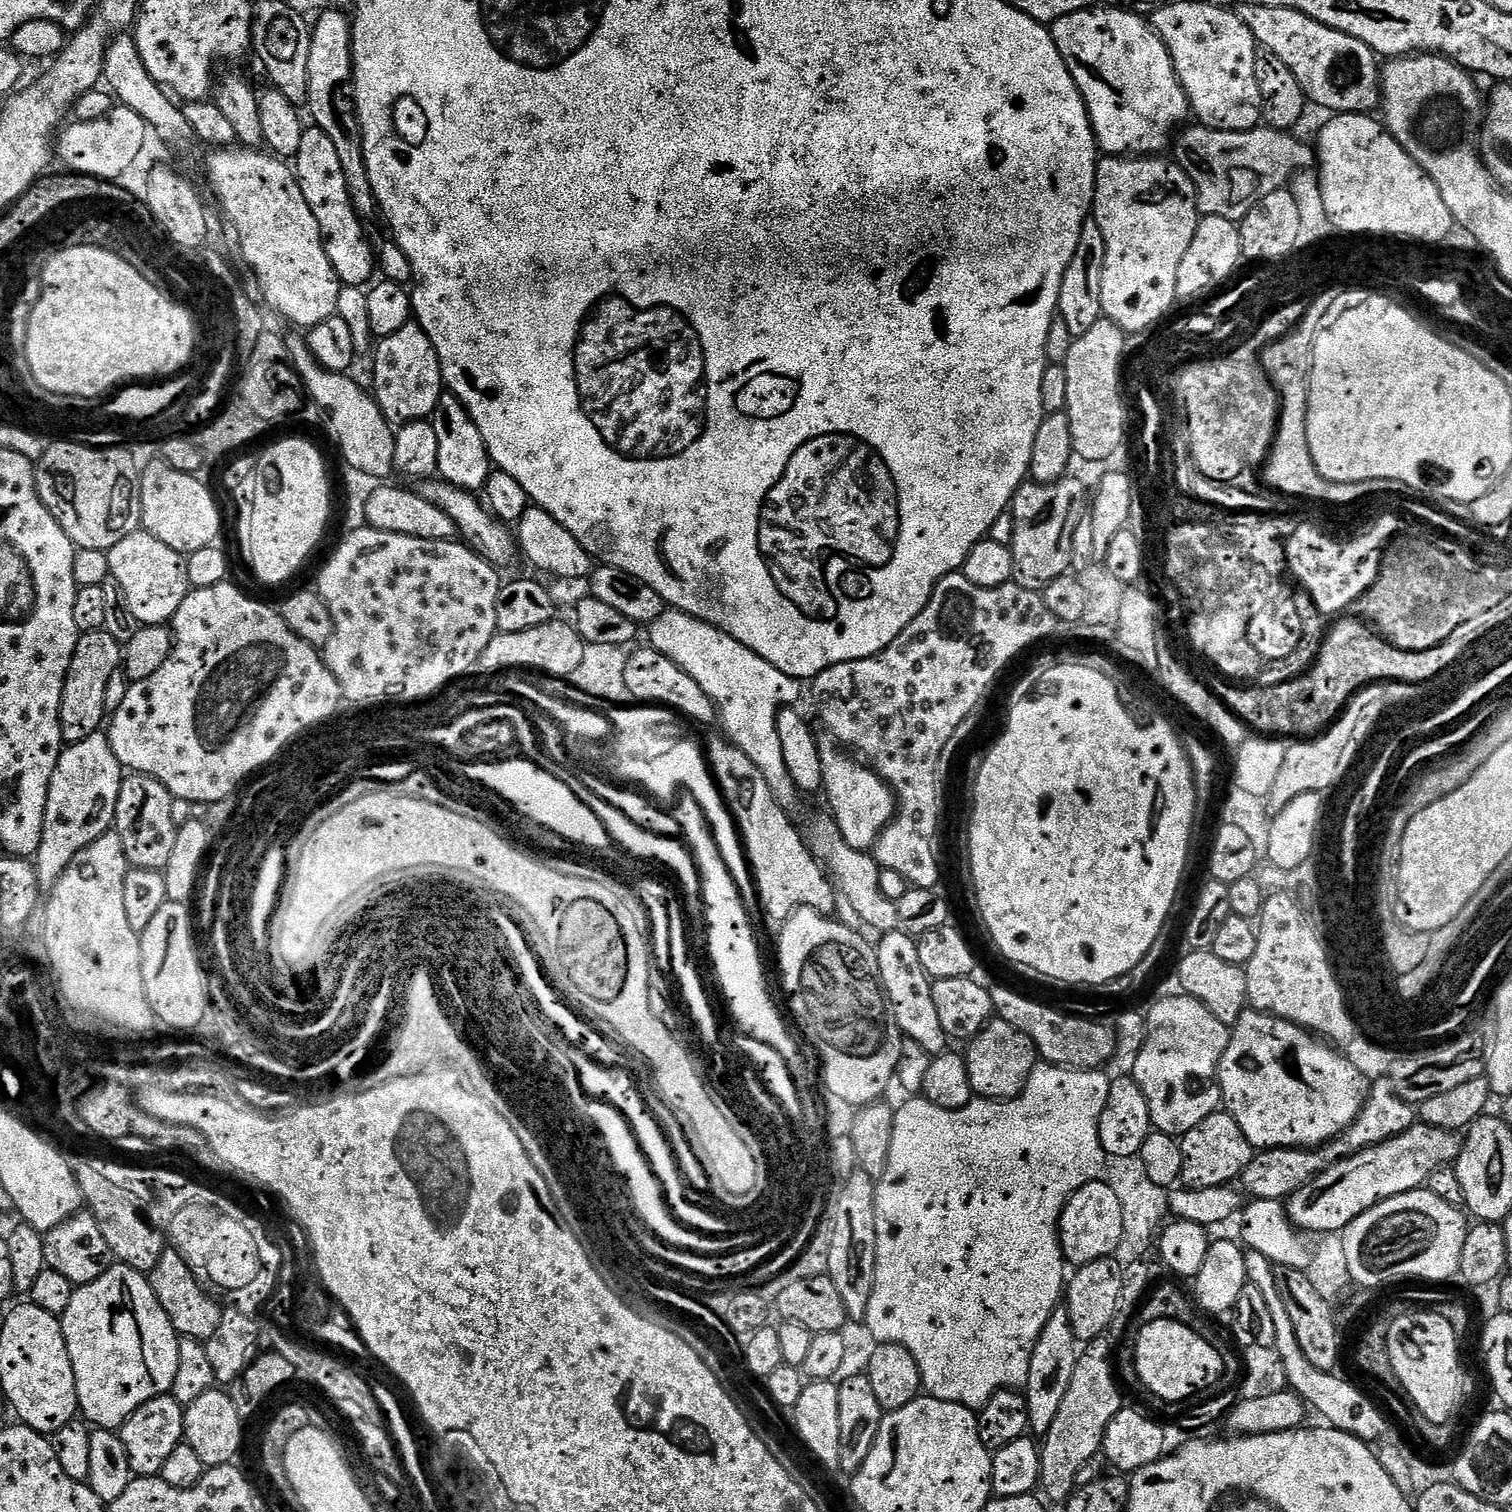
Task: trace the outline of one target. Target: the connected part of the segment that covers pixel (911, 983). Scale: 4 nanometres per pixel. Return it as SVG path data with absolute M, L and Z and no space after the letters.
M902 931L885 932L875 945L881 987L889 1005L893 1023L904 1032L907 1039L917 1042L929 1055L947 1051L948 1037L942 1030L932 998L931 979L922 970L916 940Z

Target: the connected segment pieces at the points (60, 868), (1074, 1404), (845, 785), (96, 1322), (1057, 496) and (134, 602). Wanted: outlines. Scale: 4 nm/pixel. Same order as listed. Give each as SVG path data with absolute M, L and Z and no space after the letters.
M105 731L95 732L82 742L67 745L61 751L48 787L42 841L34 857L41 889L51 890L73 858L113 827L123 777L124 769Z
M1101 1338L1091 1341L1085 1348L1079 1353L1057 1418L1042 1438L1039 1487L1042 1492L1044 1488L1043 1495L1049 1501L1067 1501L1068 1495L1078 1487L1080 1471L1103 1449L1106 1430L1122 1407L1120 1388L1116 1385L1115 1374L1112 1373L1111 1342L1108 1338Z
M824 746L820 750L822 778L824 779L822 796L828 799L829 809L827 808L827 811L835 820L838 830L842 830L842 838L846 842L850 842L850 846L865 850L871 849L879 838L880 831L896 815L896 798L892 795L891 788L884 783L884 779L876 775L871 767L865 766L859 759L845 754L839 747L831 747Z
M119 1262L113 1263L102 1278L76 1288L74 1298L70 1298L70 1306L66 1306L59 1321L70 1362L74 1366L79 1411L89 1425L119 1430L138 1406L171 1393L174 1374L178 1374L181 1337L174 1330L166 1310L162 1310L152 1289L152 1281L145 1273Z
M1075 474L1052 484L1025 482L1020 485L1010 505L1014 518L1010 547L1014 558L1012 580L1015 584L1031 592L1040 592L1071 569L1074 526L1078 519L1076 504L1087 505L1089 500L1089 489L1088 492L1084 489L1083 482Z
M138 530L118 546L114 546L108 554L111 579L116 581L124 596L124 604L137 625L167 625L174 618L178 606L188 597L188 575L184 569L185 557L181 553L170 550L166 542L158 542L148 532Z

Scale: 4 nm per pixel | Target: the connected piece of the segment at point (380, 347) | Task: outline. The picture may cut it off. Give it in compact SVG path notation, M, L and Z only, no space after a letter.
M409 322L397 333L379 337L372 358L371 387L376 405L389 424L399 426L415 420L428 420L438 406L446 385L438 354L430 338L426 338L426 330L422 330L420 324Z

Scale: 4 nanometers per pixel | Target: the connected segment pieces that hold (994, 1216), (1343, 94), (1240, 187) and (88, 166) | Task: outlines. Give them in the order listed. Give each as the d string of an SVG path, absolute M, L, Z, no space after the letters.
M1040 1062L1037 1063L1036 1069L1030 1074L1028 1084L1022 1090L1022 1094L1016 1096L1013 1100L1003 1102L976 1102L967 1104L966 1107L959 1108L958 1110L942 1110L923 1098L908 1098L908 1101L906 1101L901 1108L897 1107L895 1109L894 1134L890 1142L888 1165L882 1175L875 1181L877 1214L876 1273L874 1274L873 1293L870 1296L869 1306L866 1310L863 1322L867 1324L870 1334L873 1335L873 1338L875 1338L877 1342L881 1344L897 1344L906 1350L910 1350L910 1354L914 1354L914 1362L918 1362L918 1370L920 1371L920 1382L923 1391L927 1393L927 1395L938 1398L942 1402L958 1402L967 1408L979 1410L986 1406L986 1402L990 1402L990 1398L994 1398L994 1394L1005 1390L1020 1390L1025 1387L1027 1374L1030 1373L1030 1360L1034 1352L1036 1339L1042 1333L1042 1328L1046 1326L1047 1319L1050 1318L1050 1316L1054 1314L1054 1310L1062 1304L1062 1297L1066 1292L1066 1272L1064 1276L1066 1261L1064 1259L1064 1252L1060 1248L1060 1215L1069 1198L1071 1198L1079 1188L1086 1186L1092 1180L1096 1179L1100 1164L1105 1160L1104 1147L1100 1141L1100 1119L1102 1118L1102 1110L1106 1106L1106 1098L1110 1094L1110 1086L1112 1085L1112 1080L1106 1073L1107 1071L1104 1070L1061 1068L1059 1064Z
M1242 6L1238 9L1238 15L1242 22L1246 22L1246 26L1250 26L1250 34L1254 34L1257 45L1263 51L1274 54L1278 62L1283 62L1300 83L1305 97L1311 103L1313 100L1318 107L1325 108L1328 114L1372 114L1381 107L1382 68L1376 53L1370 46L1358 42L1358 38L1350 38L1350 34L1342 34L1298 10L1289 8Z
M1257 126L1248 132L1219 132L1213 128L1195 127L1185 127L1175 137L1176 156L1174 155L1174 160L1188 175L1190 182L1194 182L1196 202L1200 205L1201 213L1204 216L1242 221L1246 218L1246 214L1250 214L1250 210L1256 203L1262 198L1266 198L1266 194L1283 189L1287 185L1284 183L1287 182L1291 172L1296 172L1299 168L1308 168L1311 164L1313 167L1314 164L1313 149L1309 145L1307 148L1306 145L1299 144L1292 134L1284 130Z
M113 106L107 114L94 122L69 123L57 135L54 141L54 152L58 160L68 167L65 169L69 173L97 176L99 180L116 182L121 179L120 175L143 154L144 143L147 142L148 136L150 140L147 122L138 118L134 110L123 106Z

